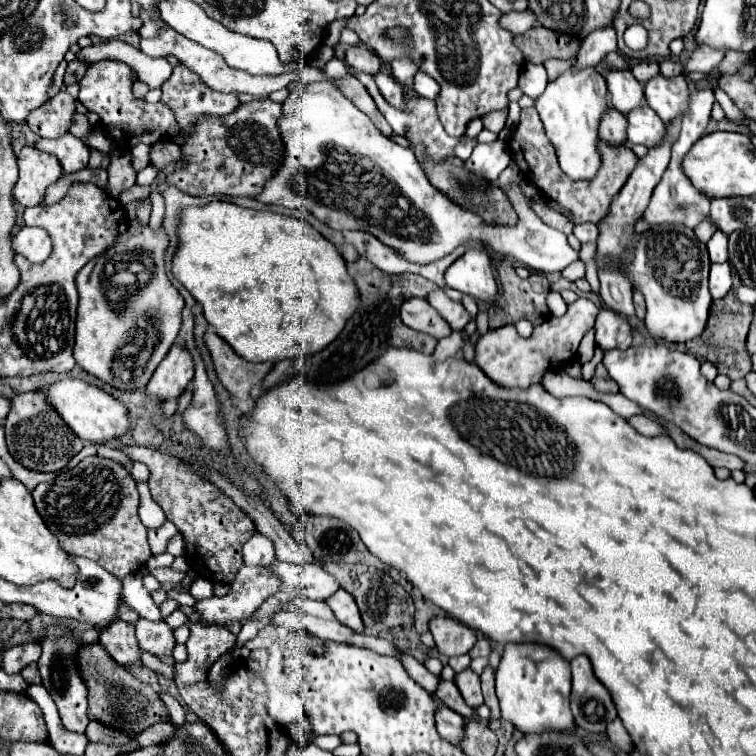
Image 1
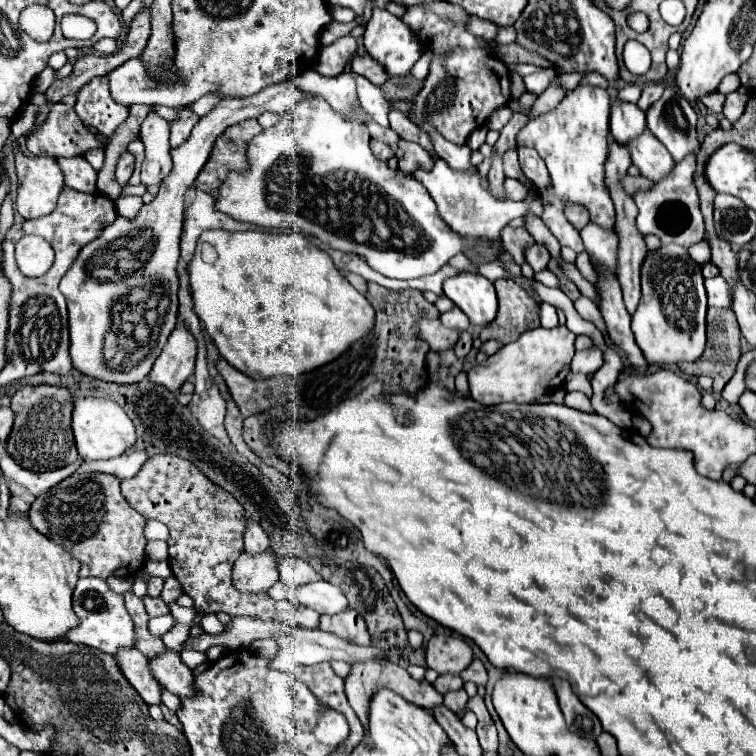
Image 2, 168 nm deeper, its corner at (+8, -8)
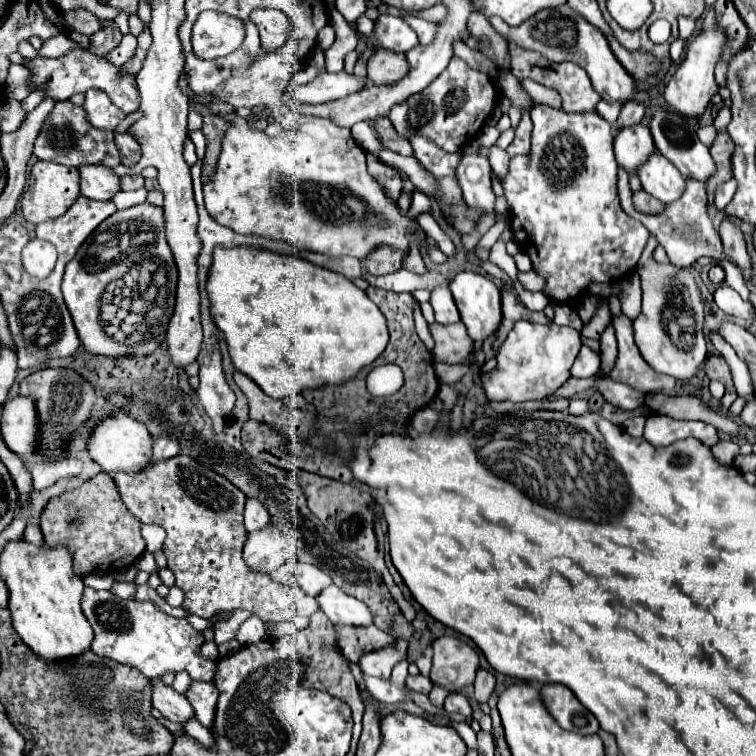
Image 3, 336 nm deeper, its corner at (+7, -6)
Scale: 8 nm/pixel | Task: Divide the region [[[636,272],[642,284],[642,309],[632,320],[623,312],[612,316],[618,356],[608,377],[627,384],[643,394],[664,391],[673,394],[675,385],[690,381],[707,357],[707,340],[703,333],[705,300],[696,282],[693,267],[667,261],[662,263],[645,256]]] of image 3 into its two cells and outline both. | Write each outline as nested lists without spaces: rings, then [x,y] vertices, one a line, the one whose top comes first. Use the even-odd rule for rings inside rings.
[[[645,254],[638,262],[636,272],[642,284],[642,309],[632,320],[635,343],[653,370],[676,378],[677,383],[681,380],[687,383],[708,358],[703,333],[705,300],[695,279],[695,268],[678,266],[671,261],[662,263]]]
[[[621,312],[621,314],[612,316],[610,324],[615,328],[618,356],[608,377],[615,382],[627,384],[643,394],[660,391],[673,394],[675,392],[673,388],[675,385],[678,386],[676,378],[656,372],[647,365],[635,343],[631,319]]]

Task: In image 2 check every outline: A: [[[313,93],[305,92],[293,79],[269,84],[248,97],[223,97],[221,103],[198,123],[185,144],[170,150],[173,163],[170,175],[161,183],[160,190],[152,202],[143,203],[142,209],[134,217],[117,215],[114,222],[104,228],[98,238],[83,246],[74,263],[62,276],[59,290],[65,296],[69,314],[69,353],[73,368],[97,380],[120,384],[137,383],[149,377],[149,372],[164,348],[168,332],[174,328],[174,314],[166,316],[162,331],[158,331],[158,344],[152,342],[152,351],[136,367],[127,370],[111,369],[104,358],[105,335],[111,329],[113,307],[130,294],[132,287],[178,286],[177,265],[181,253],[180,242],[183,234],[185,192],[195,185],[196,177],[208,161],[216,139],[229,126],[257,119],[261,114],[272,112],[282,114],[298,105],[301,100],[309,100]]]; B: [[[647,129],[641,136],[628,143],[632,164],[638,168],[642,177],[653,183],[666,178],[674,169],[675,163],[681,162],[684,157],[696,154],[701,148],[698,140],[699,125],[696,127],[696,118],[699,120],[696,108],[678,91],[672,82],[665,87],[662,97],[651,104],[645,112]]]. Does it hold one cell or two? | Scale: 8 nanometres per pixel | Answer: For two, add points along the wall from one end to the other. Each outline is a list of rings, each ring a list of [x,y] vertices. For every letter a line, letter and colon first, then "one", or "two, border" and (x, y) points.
A: one
B: two, border (646, 129), (662, 144), (671, 155), (674, 163)

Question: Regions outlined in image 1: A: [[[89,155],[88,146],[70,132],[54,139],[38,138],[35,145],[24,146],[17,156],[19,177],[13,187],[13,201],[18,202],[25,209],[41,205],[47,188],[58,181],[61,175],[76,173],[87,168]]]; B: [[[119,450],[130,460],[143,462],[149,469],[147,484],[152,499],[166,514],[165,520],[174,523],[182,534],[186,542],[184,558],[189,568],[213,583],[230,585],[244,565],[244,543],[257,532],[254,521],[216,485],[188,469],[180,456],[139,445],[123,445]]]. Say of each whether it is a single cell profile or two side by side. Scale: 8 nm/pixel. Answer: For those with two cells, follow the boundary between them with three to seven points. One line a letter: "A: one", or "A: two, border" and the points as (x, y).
A: two, border (35, 145), (37, 149), (51, 153), (59, 162), (64, 173)
B: one

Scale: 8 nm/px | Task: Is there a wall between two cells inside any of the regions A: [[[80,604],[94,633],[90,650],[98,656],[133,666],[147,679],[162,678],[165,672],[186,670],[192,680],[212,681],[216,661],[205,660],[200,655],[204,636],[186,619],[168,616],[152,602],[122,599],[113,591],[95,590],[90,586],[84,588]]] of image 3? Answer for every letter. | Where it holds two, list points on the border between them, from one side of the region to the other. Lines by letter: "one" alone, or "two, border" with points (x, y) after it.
A: one

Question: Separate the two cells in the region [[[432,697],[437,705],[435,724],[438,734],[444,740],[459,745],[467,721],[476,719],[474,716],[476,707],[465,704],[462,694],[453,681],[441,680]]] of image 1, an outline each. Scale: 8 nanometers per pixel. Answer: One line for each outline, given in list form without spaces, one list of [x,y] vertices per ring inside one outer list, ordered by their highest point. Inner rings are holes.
[[[441,680],[435,693],[438,699],[442,700],[443,704],[446,704],[446,707],[457,712],[459,716],[465,718],[465,721],[476,719],[476,716],[474,716],[476,707],[470,707],[470,705],[465,704],[462,694],[460,694],[456,683],[453,681]]]
[[[432,693],[437,710],[435,710],[435,724],[440,737],[452,744],[459,745],[464,735],[467,721],[457,712],[446,707],[442,700],[438,699],[436,693]]]

